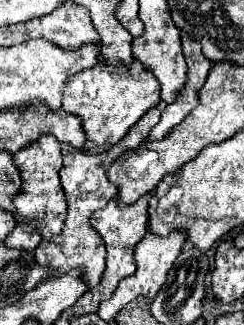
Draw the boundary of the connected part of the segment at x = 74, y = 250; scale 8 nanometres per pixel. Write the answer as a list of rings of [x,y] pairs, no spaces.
[[[152,107],[150,111],[146,111],[146,115],[140,117],[140,121],[130,129],[130,133],[120,143],[116,143],[114,147],[110,147],[102,155],[86,155],[82,149],[74,149],[72,145],[62,145],[64,167],[60,171],[60,181],[62,181],[62,189],[64,189],[64,195],[66,195],[66,203],[68,203],[68,217],[64,221],[60,237],[56,237],[56,241],[42,241],[36,247],[36,251],[34,251],[36,263],[42,265],[42,267],[46,267],[46,269],[50,269],[48,277],[60,277],[60,275],[68,273],[70,269],[82,269],[84,271],[82,273],[82,281],[86,283],[88,289],[94,289],[96,285],[100,285],[100,279],[102,279],[102,273],[104,273],[106,249],[104,249],[102,237],[90,227],[90,215],[96,209],[106,207],[106,203],[110,199],[114,199],[114,195],[118,193],[116,185],[112,185],[106,179],[106,169],[126,149],[134,149],[142,141],[146,141],[150,129],[158,121],[160,121],[160,109]]]

